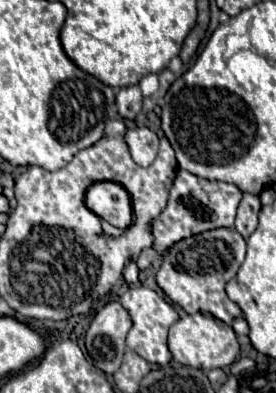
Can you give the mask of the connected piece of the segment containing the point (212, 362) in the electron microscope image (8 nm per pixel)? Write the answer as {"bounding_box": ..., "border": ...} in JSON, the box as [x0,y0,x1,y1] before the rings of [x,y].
{"bounding_box":[169,312,239,372],"border":[[[197,312],[197,314],[185,314],[169,328],[169,350],[179,364],[201,368],[207,372],[213,368],[231,366],[239,356],[239,342],[231,326],[223,324],[211,314]]]}

